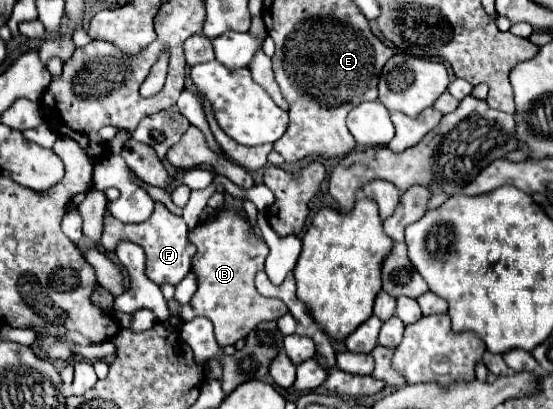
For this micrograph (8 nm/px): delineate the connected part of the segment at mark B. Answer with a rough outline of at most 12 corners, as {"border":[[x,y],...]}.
{"border":[[219,211],[189,231],[199,287],[181,321],[211,319],[219,347],[277,321],[255,289],[269,249]]}

